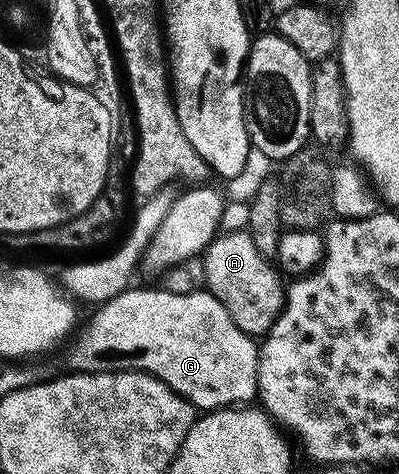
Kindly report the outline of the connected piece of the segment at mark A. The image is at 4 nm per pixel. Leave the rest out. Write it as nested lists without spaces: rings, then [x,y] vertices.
[[[248,230],[218,234],[205,248],[204,259],[204,286],[221,302],[223,309],[231,313],[231,321],[248,335],[268,335],[285,307],[287,283],[282,272],[255,249],[255,241],[251,241]]]

